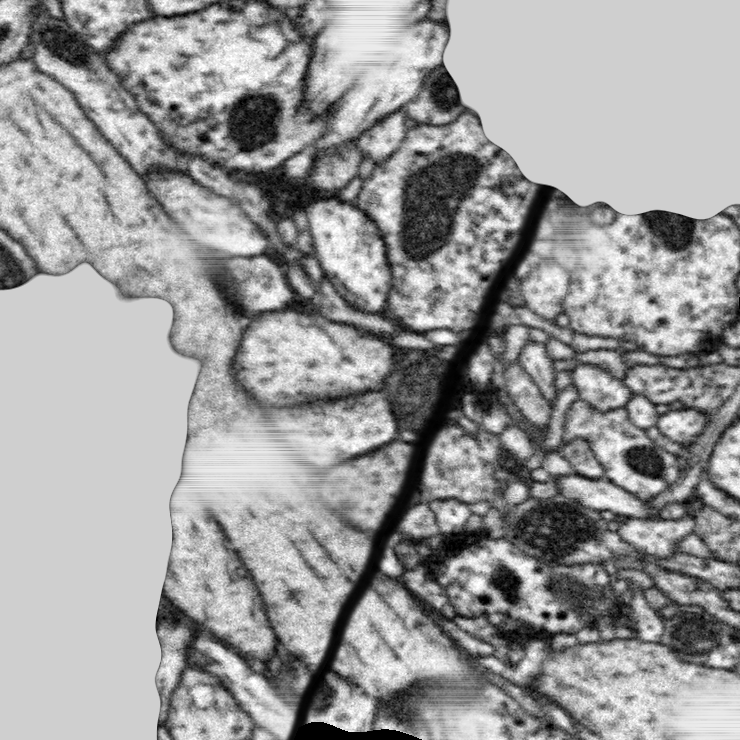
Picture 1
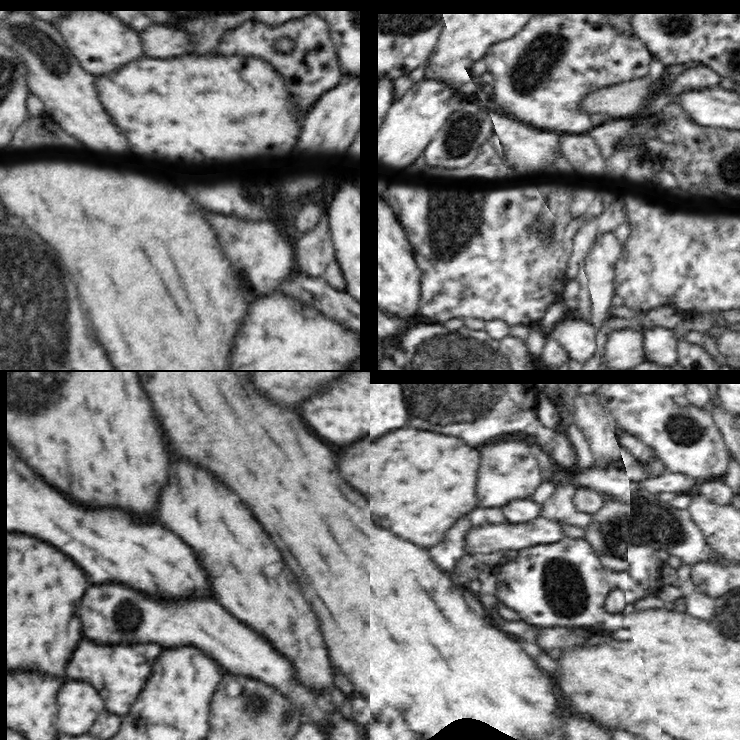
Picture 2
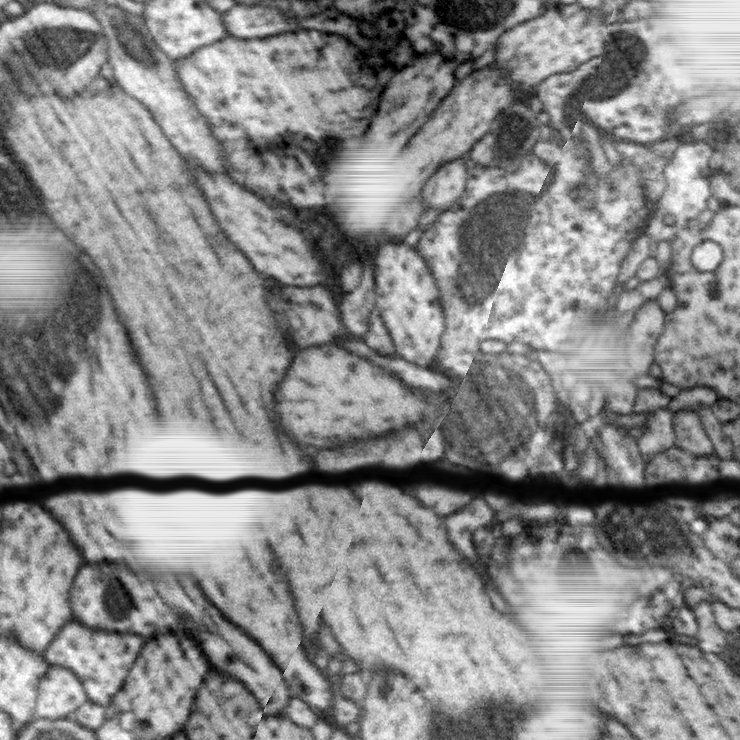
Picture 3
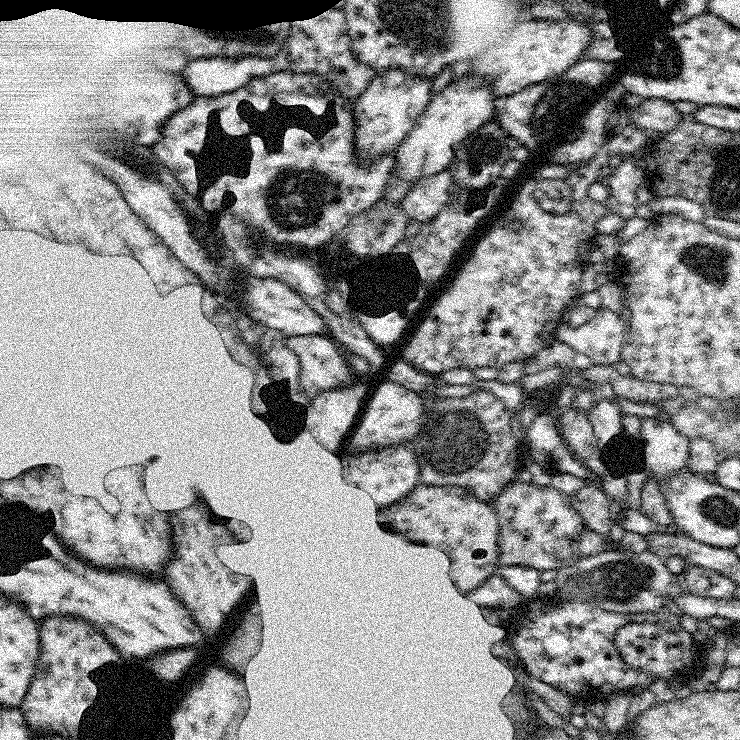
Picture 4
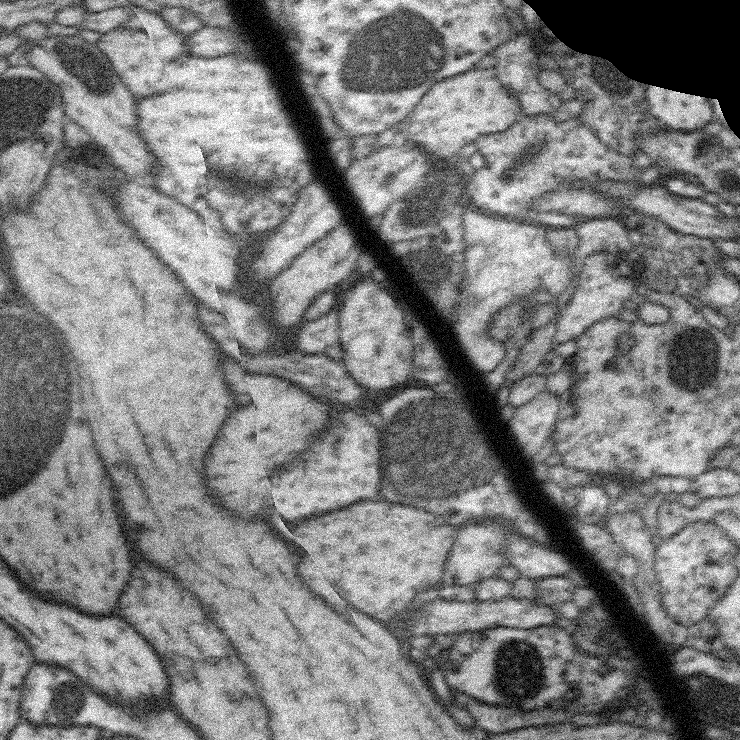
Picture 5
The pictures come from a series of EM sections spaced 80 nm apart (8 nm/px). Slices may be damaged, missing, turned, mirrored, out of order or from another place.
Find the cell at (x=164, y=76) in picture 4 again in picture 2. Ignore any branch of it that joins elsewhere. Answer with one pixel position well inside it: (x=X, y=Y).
(x=99, y=42)

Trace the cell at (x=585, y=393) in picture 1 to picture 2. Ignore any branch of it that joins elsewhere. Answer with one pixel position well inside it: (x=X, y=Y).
(x=660, y=344)

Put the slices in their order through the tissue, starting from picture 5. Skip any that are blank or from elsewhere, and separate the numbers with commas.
5, 2, 3, 1, 4

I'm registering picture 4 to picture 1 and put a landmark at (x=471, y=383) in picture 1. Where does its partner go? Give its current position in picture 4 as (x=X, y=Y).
(x=538, y=445)

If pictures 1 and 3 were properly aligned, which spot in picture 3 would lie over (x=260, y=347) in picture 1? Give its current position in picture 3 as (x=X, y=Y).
(x=312, y=378)

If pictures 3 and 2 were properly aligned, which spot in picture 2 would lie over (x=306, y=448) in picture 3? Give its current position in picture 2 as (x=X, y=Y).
(x=293, y=392)

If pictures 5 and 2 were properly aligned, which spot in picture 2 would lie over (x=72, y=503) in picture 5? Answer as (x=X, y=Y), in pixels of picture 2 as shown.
(x=109, y=424)

